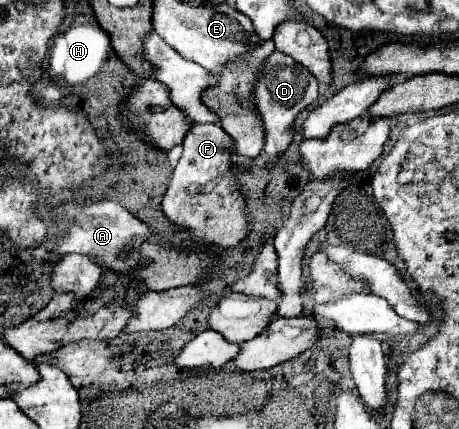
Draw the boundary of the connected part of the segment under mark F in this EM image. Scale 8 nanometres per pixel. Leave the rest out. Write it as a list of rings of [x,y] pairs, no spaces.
[[[193,125],[191,133],[183,141],[183,157],[175,167],[169,189],[163,199],[163,211],[167,219],[187,227],[197,239],[197,243],[207,243],[213,249],[235,247],[249,235],[251,229],[245,211],[245,199],[241,197],[239,187],[221,187],[221,201],[199,201],[203,197],[203,189],[213,179],[233,171],[233,153],[229,151],[231,145],[233,139],[219,125]]]

